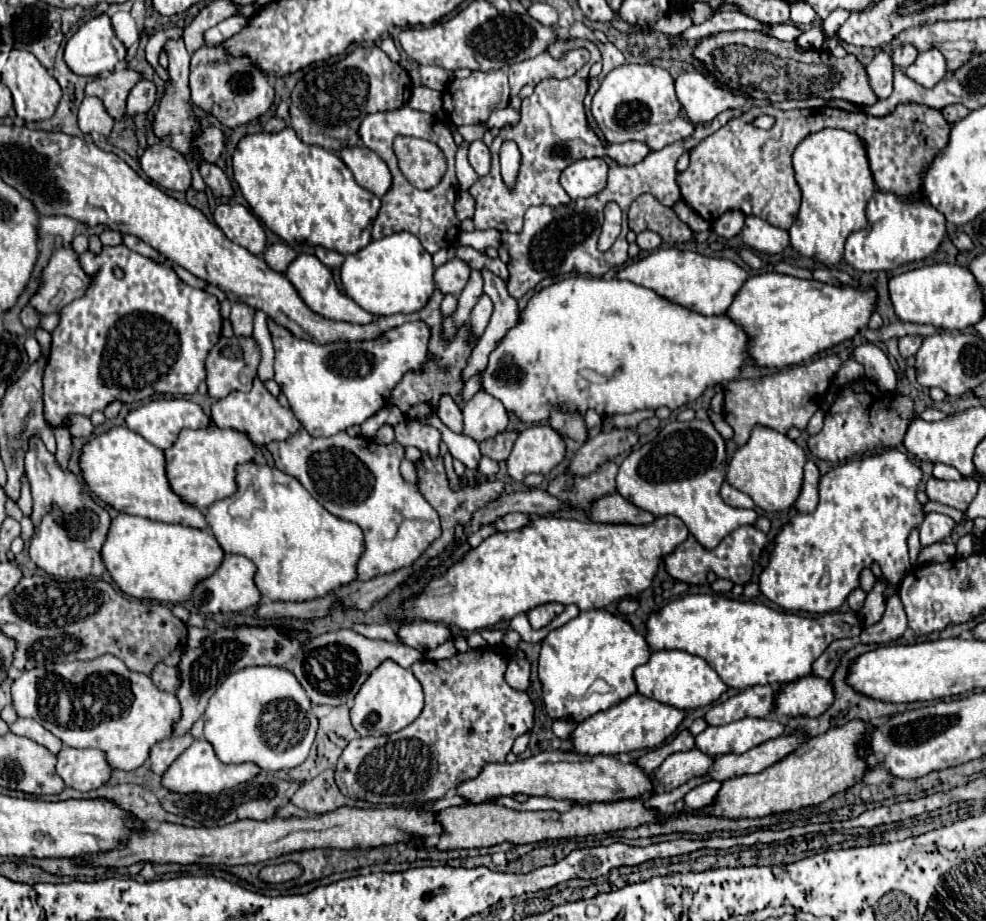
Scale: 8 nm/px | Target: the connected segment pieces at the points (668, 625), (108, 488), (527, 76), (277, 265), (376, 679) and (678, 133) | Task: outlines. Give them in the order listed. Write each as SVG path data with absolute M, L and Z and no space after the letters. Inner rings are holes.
M690 594L664 604L646 620L646 642L650 650L684 650L704 658L722 682L730 688L744 690L756 684L784 684L808 676L814 660L838 638L860 636L862 620L850 612L830 612L822 616L800 616L792 612L778 612L756 602L728 600L718 594Z
M112 426L108 432L92 436L82 446L78 464L88 488L114 510L168 524L206 528L204 514L194 506L180 502L180 498L172 494L172 488L168 486L164 474L164 452L126 426Z
M574 48L562 58L552 58L548 52L544 52L532 60L512 64L508 68L510 94L516 96L522 86L526 84L536 86L536 82L544 78L568 78L576 70L580 70L588 62L588 58L590 58L590 52L586 48Z
M272 244L264 252L264 262L276 272L284 272L292 258L296 258L296 252L288 244Z
M384 660L362 684L360 692L354 698L354 706L350 708L352 726L360 736L370 736L370 730L378 730L382 734L392 734L412 724L424 708L424 694L420 682L414 674L392 660Z
M622 64L614 68L600 82L600 88L592 98L590 112L610 144L642 140L648 142L652 150L660 150L666 144L686 139L695 130L689 120L680 117L680 102L674 92L674 78L664 68L650 64Z

